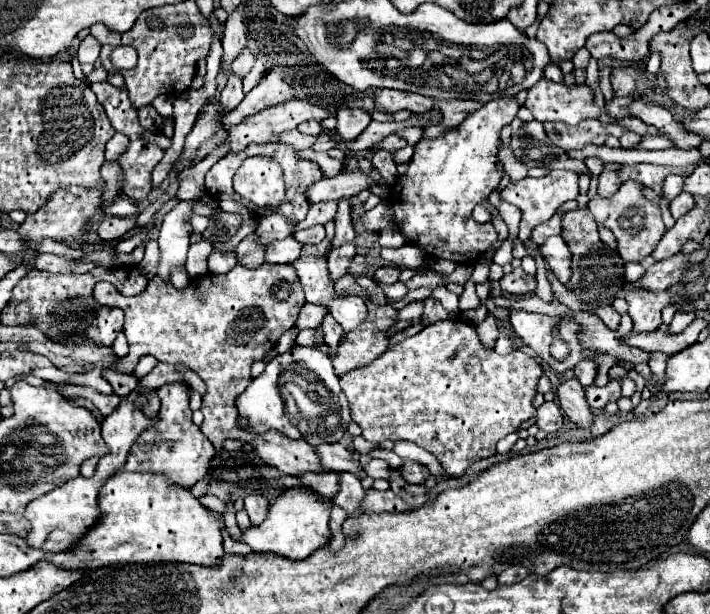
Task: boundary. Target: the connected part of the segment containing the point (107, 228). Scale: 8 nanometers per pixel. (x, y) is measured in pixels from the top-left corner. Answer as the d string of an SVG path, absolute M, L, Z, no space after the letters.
M109 216L101 222L101 226L97 228L99 238L101 240L119 240L125 232L129 232L131 228L135 228L135 220L131 218L117 218L117 216Z

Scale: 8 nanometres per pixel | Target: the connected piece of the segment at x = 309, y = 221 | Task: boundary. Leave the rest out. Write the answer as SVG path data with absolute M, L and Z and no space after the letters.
M321 202L321 204L317 204L317 206L311 206L307 218L295 226L295 232L297 232L297 230L303 230L303 228L311 228L311 226L315 226L315 224L327 224L329 220L333 220L333 218L331 218L333 212L329 210L327 204L329 204L329 202Z

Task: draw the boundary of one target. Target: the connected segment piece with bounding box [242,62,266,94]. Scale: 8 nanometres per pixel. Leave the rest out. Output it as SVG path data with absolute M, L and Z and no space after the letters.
M258 62L254 64L252 70L242 80L244 94L248 94L258 84L265 72L266 68L263 63Z

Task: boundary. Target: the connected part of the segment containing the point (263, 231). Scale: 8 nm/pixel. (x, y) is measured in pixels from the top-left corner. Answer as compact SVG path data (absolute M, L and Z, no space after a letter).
M271 214L271 216L263 216L261 222L255 228L255 238L259 240L261 246L271 244L273 240L283 240L287 236L291 236L293 232L293 222L283 220L283 216L279 214Z

